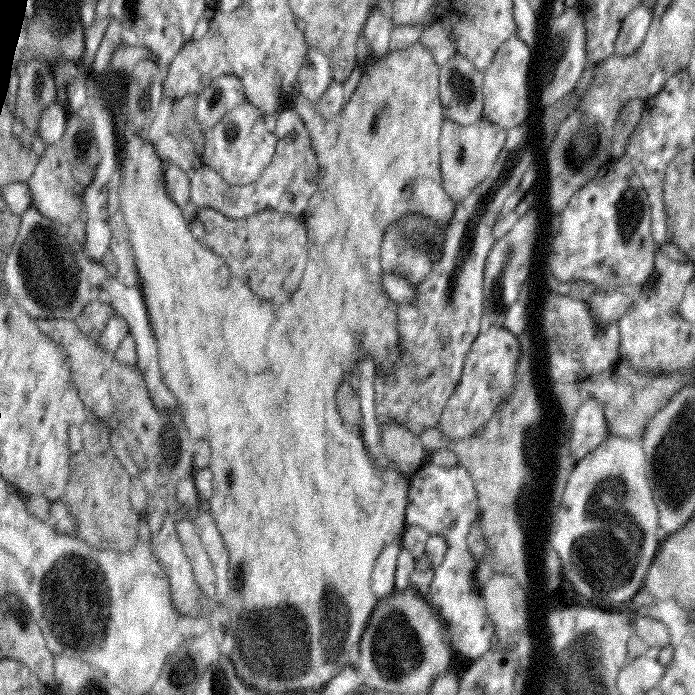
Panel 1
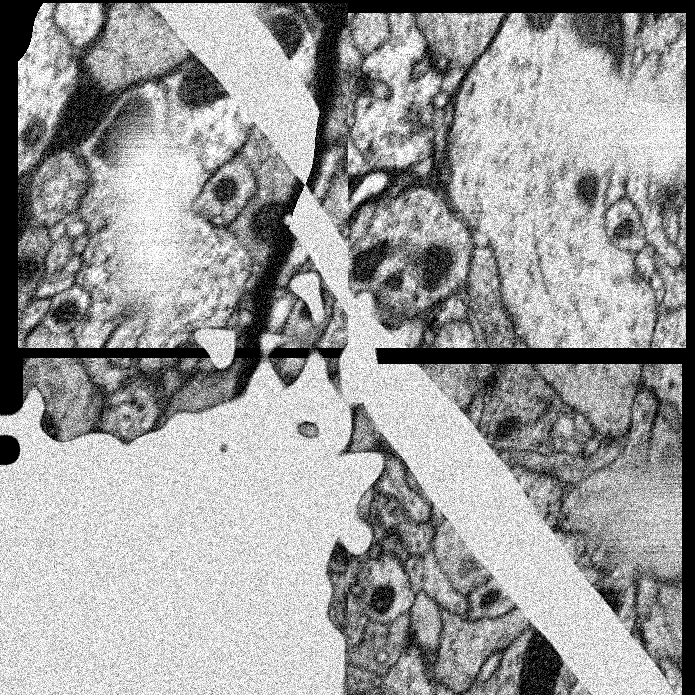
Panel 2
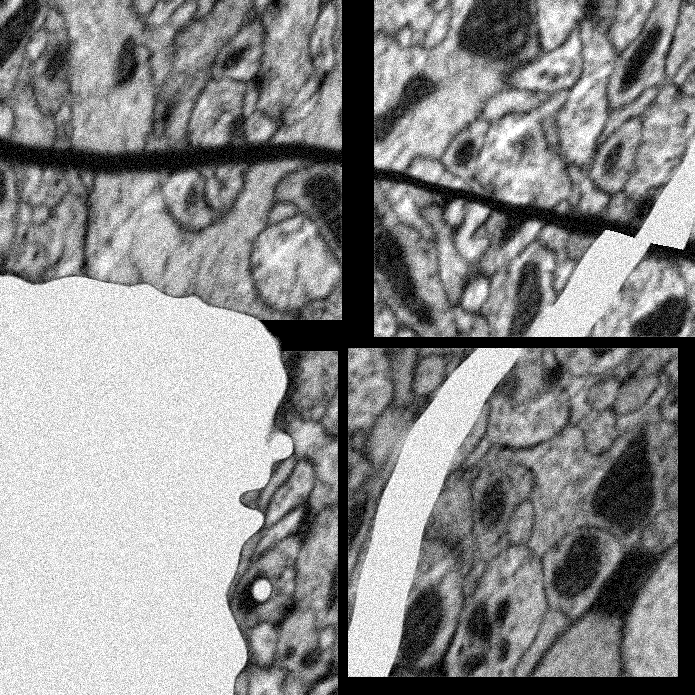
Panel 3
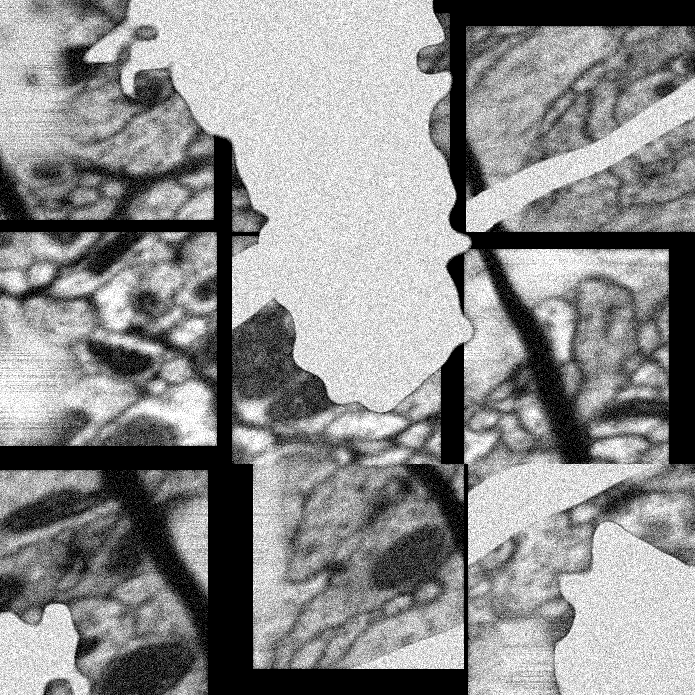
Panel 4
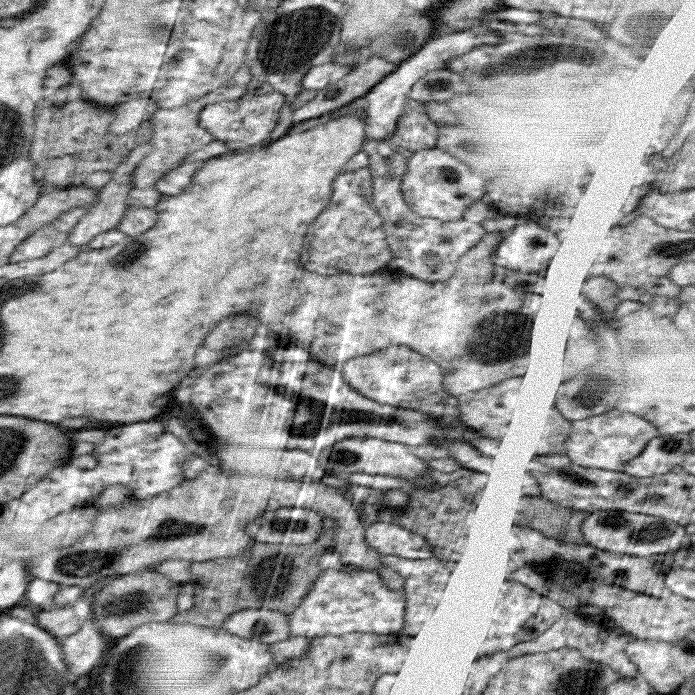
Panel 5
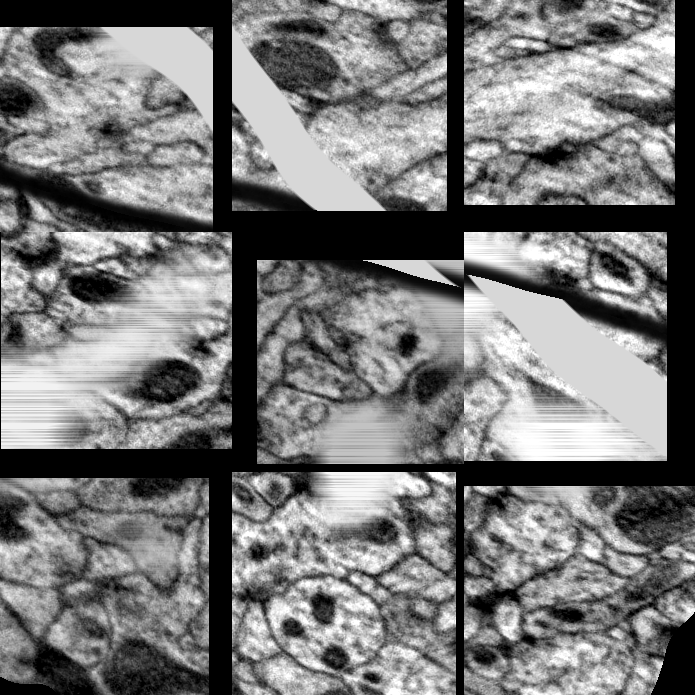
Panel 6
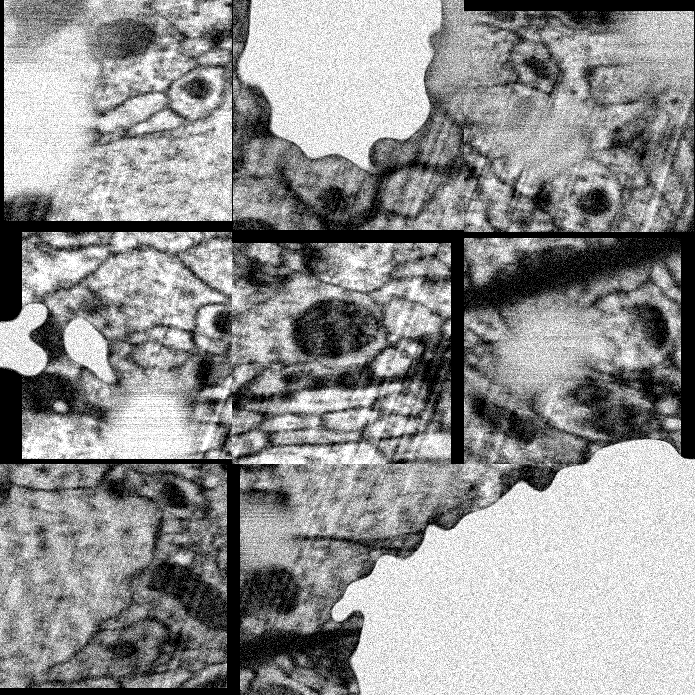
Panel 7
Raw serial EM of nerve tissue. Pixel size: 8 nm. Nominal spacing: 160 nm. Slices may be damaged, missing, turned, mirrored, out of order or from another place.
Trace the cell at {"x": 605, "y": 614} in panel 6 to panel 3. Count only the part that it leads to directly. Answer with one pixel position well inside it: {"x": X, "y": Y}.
{"x": 613, "y": 166}

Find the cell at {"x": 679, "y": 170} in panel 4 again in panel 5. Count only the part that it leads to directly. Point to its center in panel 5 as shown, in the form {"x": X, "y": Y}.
{"x": 428, "y": 249}

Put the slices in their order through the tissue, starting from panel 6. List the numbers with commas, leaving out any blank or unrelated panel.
6, 3, 4, 1, 5, 2, 7

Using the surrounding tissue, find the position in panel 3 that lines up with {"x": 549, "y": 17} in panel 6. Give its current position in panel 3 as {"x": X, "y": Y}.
{"x": 34, "y": 120}

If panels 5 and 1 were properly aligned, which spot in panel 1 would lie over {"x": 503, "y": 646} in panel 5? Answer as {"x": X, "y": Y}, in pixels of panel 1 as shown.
{"x": 640, "y": 231}

